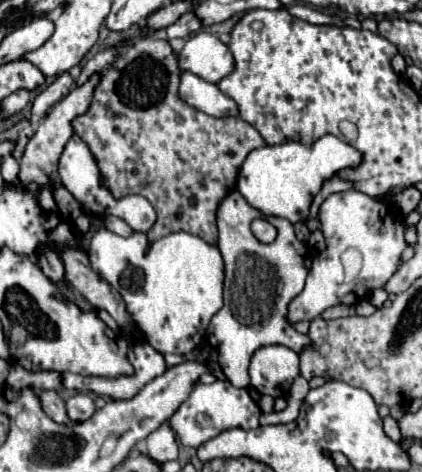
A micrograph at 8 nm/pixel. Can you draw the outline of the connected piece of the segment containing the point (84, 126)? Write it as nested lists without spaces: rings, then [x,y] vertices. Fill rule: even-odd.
[[[144,36],[114,48],[106,48],[84,64],[78,82],[82,84],[94,72],[100,72],[102,80],[94,90],[94,98],[88,112],[74,118],[72,126],[76,134],[90,146],[104,178],[102,184],[116,198],[128,194],[140,194],[146,200],[150,200],[150,204],[158,214],[158,220],[156,228],[150,228],[148,240],[158,240],[160,236],[168,236],[172,232],[182,230],[200,236],[208,244],[216,244],[218,242],[216,208],[220,200],[236,188],[236,176],[244,158],[254,148],[264,146],[260,132],[256,132],[256,128],[252,128],[242,118],[236,116],[214,118],[184,104],[184,100],[180,100],[178,96],[178,84],[180,84],[178,60],[166,40],[152,40]],[[226,152],[228,152],[228,174],[222,168],[222,158],[226,156]]]

